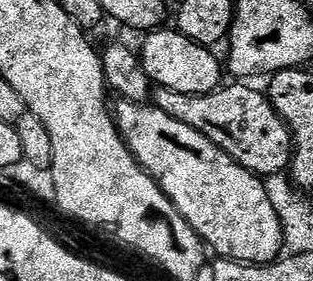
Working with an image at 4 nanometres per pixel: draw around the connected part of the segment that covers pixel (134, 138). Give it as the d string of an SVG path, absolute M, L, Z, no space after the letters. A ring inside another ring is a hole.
M120 100L118 104L119 106L114 106L113 109L115 124L118 125L119 133L122 135L123 140L131 148L131 154L139 160L139 165L142 169L158 183L161 191L165 191L165 195L175 204L177 211L181 211L181 215L189 223L189 227L193 227L193 231L197 231L200 239L207 241L211 253L216 258L224 261L239 261L243 265L270 265L280 260L281 254L284 252L281 219L278 218L277 212L273 211L273 206L269 203L264 178L258 177L255 173L250 173L245 167L241 167L241 163L237 163L228 153L221 151L221 147L217 147L212 141L205 139L205 135L201 135L201 131L193 131L193 127L173 119L173 115L165 115L165 111L156 109L154 104L124 100Z

